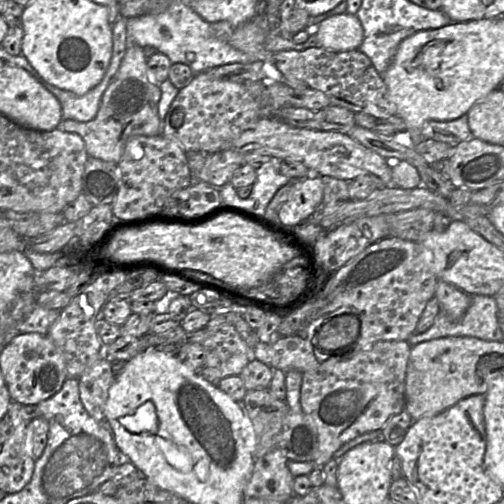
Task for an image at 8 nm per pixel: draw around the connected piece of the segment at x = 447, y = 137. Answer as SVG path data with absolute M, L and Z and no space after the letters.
M463 115L450 121L428 121L420 130L424 140L435 140L453 147L474 137L468 125L468 116Z

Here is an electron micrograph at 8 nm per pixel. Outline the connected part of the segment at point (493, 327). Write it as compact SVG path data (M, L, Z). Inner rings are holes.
M471 296L464 316L452 321L443 311L424 333L413 333L407 340L410 346L444 337L474 337L483 341L503 341L495 297Z

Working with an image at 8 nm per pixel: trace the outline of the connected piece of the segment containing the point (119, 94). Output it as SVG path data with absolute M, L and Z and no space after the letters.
M130 43L117 74L102 96L95 118L88 122L63 120L59 125L63 131L82 137L89 157L118 163L130 137L162 134L158 114L161 89L150 76L147 60L143 47Z

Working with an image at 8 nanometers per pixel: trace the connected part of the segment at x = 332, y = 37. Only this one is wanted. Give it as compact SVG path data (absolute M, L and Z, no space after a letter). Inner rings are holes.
M345 12L322 21L316 37L317 47L335 52L358 50L364 39L364 30L357 15Z

